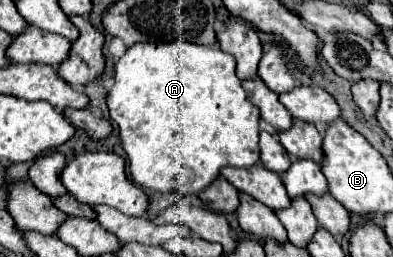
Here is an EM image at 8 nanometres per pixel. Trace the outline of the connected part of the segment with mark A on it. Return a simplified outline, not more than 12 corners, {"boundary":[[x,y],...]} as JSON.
{"boundary":[[136,43],[106,105],[132,179],[196,195],[258,161],[234,57]]}

